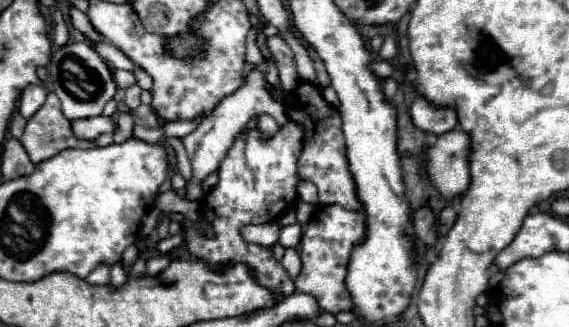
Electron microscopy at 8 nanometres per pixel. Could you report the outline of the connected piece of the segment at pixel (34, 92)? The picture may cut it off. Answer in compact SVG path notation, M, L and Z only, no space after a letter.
M27 86L21 94L21 100L19 100L19 112L25 120L29 120L45 102L45 96L47 96L47 90L43 86Z

